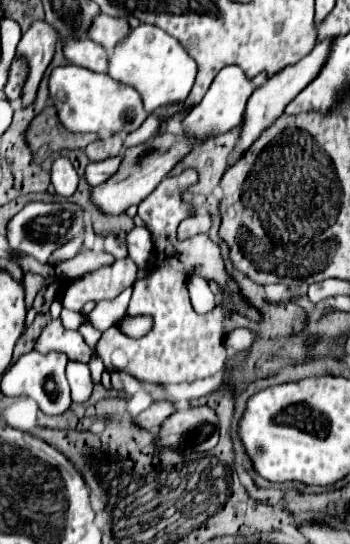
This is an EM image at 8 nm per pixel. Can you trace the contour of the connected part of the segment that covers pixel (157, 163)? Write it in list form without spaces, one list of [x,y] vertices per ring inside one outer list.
[[[162,133],[154,139],[148,139],[142,145],[130,147],[124,151],[124,161],[120,169],[102,185],[96,185],[92,191],[94,203],[108,215],[118,215],[126,211],[130,205],[138,205],[148,193],[156,189],[156,185],[172,171],[172,167],[184,157],[196,143],[184,133]]]

